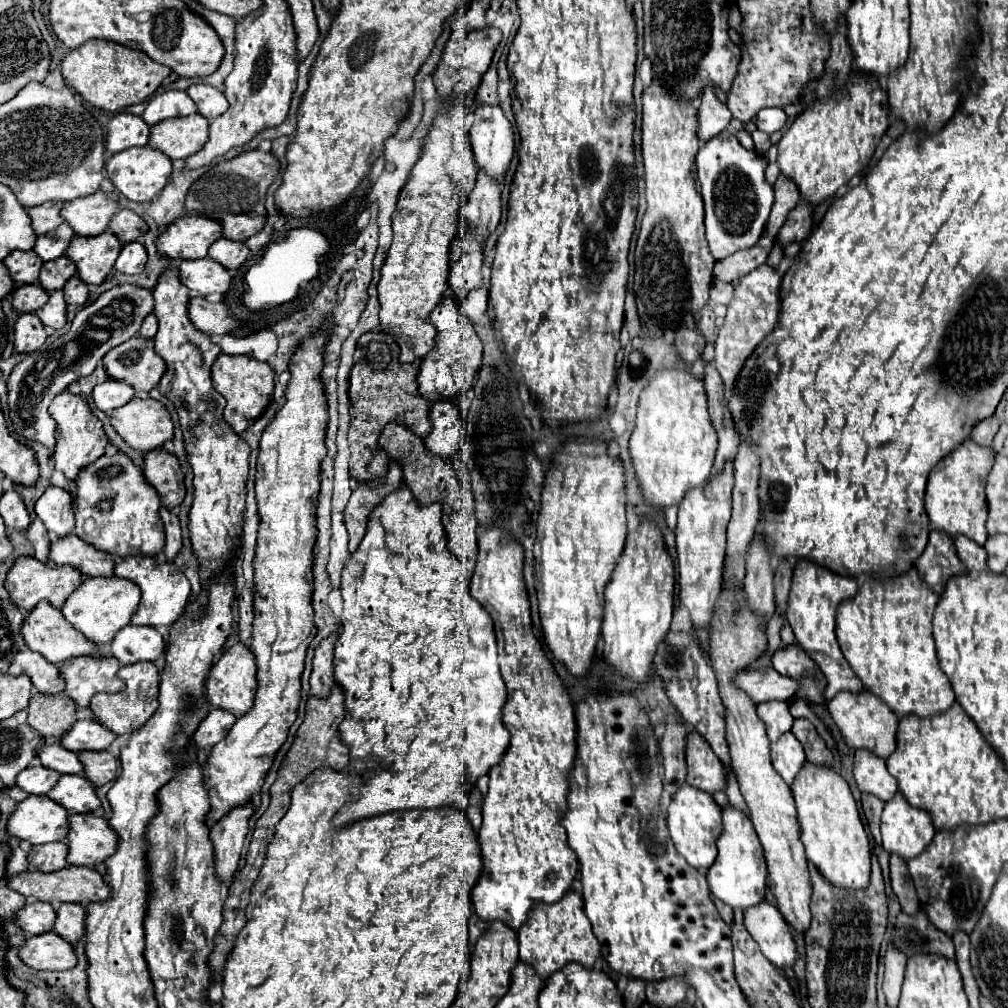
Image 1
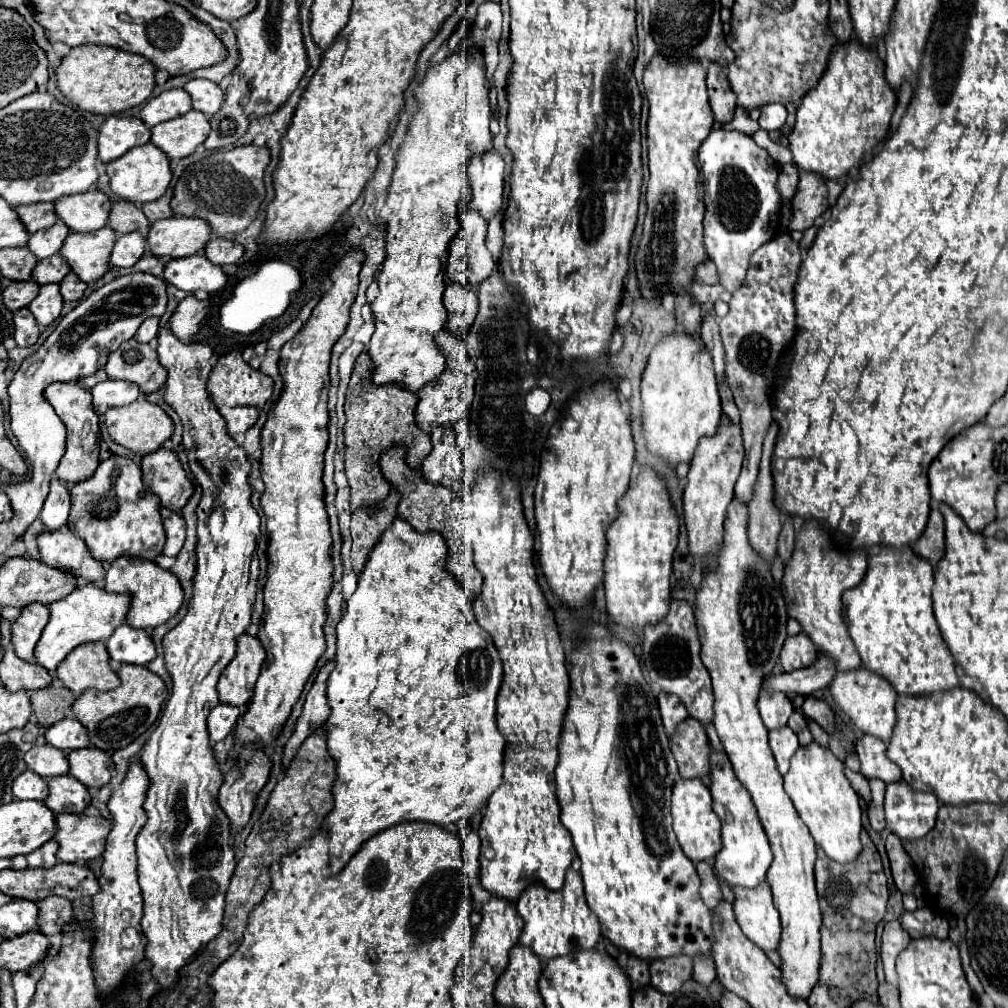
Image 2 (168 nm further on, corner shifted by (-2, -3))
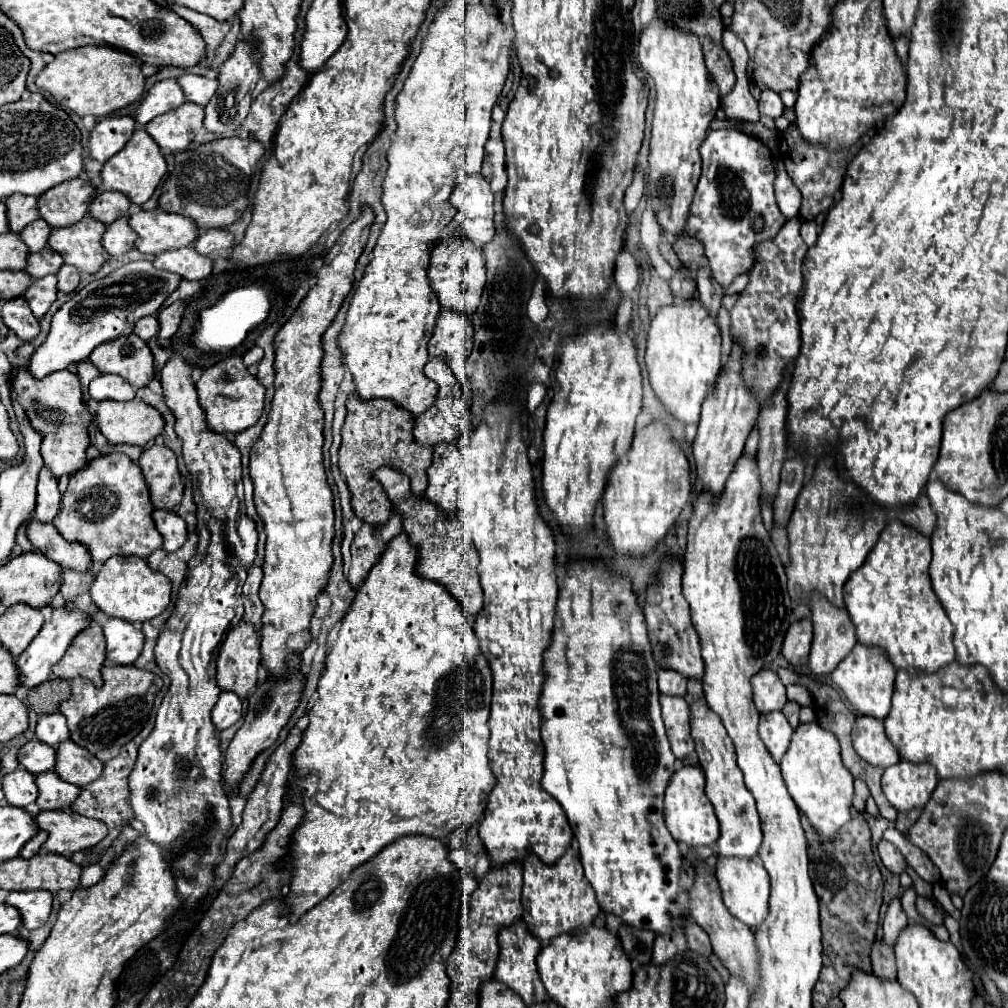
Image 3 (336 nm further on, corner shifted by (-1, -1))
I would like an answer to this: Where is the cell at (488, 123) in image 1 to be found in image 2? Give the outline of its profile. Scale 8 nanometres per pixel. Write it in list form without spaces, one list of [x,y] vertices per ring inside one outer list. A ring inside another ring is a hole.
[[[491,149],[483,153],[475,153],[469,163],[469,179],[471,179],[471,203],[483,211],[485,219],[491,219],[503,201],[503,179],[505,179],[505,161],[503,157]]]

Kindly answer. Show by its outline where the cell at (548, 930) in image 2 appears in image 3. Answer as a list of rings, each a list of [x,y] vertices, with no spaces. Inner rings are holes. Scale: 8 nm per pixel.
[[[568,847],[566,853],[552,865],[540,861],[534,853],[524,857],[524,887],[522,887],[522,905],[524,905],[524,921],[528,923],[534,937],[538,937],[544,945],[554,939],[558,933],[574,931],[576,927],[586,927],[600,913],[596,903],[594,889],[584,877],[584,869],[580,863],[580,855],[576,849]]]

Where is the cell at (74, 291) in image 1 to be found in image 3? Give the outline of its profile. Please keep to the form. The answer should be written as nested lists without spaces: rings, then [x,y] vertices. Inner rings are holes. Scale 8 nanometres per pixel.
[[[62,265],[62,269],[58,271],[58,289],[62,293],[72,293],[72,291],[76,291],[78,283],[80,283],[78,269],[72,265]]]

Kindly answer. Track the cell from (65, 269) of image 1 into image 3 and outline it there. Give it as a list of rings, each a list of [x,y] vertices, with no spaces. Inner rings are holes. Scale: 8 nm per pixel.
[[[44,247],[42,251],[38,251],[38,253],[30,253],[28,255],[28,267],[26,267],[26,271],[34,277],[34,279],[40,279],[40,277],[46,277],[46,275],[50,275],[50,273],[58,273],[58,269],[62,267],[62,257],[56,253],[56,251],[52,251],[50,247]]]

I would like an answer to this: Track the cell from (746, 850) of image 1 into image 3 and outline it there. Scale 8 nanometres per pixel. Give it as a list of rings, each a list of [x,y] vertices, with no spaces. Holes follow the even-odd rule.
[[[704,699],[690,701],[690,727],[692,739],[696,743],[696,753],[700,759],[700,767],[706,773],[706,795],[716,809],[716,817],[720,821],[720,839],[718,839],[718,855],[736,855],[736,857],[756,857],[760,843],[762,843],[762,829],[760,817],[756,813],[754,799],[750,791],[746,791],[742,771],[736,765],[736,751],[734,745],[716,717],[716,713],[706,705]]]

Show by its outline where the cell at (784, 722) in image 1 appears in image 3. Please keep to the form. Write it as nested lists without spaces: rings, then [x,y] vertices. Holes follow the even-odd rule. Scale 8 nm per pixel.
[[[770,669],[758,671],[750,679],[750,683],[752,683],[752,693],[754,693],[754,705],[760,713],[778,711],[788,701],[786,699],[786,689],[784,689],[780,677]]]

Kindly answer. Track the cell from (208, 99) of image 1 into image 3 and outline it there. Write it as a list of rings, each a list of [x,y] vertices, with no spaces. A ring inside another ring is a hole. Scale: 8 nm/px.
[[[184,73],[176,81],[178,81],[180,89],[184,91],[184,97],[192,103],[198,103],[198,105],[206,105],[216,91],[216,81],[202,77],[202,75]]]

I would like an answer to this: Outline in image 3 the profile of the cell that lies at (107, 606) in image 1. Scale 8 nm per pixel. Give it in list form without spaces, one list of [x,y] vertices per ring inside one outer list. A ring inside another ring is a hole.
[[[54,607],[50,619],[44,623],[44,627],[40,629],[40,633],[34,637],[34,641],[26,647],[24,653],[20,653],[16,657],[16,667],[18,667],[18,681],[22,687],[36,687],[40,683],[44,683],[52,671],[52,665],[56,665],[62,655],[66,653],[68,645],[72,643],[72,639],[84,629],[84,625],[90,623],[90,615],[86,611],[80,609],[72,609],[72,607]]]

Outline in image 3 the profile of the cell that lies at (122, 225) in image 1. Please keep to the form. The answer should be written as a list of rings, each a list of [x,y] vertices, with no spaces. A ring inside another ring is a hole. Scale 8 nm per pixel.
[[[98,191],[90,203],[90,215],[102,223],[116,221],[118,217],[126,217],[130,207],[130,199],[118,191]]]

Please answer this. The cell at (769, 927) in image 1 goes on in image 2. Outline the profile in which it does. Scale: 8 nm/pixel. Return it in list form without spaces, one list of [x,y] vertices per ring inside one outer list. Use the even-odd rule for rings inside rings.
[[[763,881],[759,887],[747,891],[735,891],[735,917],[743,933],[761,949],[777,951],[781,941],[781,921],[779,911],[773,905],[771,887]]]

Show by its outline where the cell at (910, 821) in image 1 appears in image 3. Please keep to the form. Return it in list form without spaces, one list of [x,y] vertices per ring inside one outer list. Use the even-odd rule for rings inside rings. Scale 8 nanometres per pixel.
[[[906,759],[890,765],[882,775],[882,791],[886,799],[896,807],[896,811],[924,807],[936,783],[938,775],[932,765],[910,763]]]

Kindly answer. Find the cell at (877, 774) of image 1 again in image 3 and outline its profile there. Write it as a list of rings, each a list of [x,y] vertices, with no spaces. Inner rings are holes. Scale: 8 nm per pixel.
[[[860,715],[856,719],[854,729],[852,729],[852,743],[854,743],[856,753],[864,761],[870,761],[872,765],[890,767],[900,761],[896,747],[884,733],[884,723],[876,717]]]

